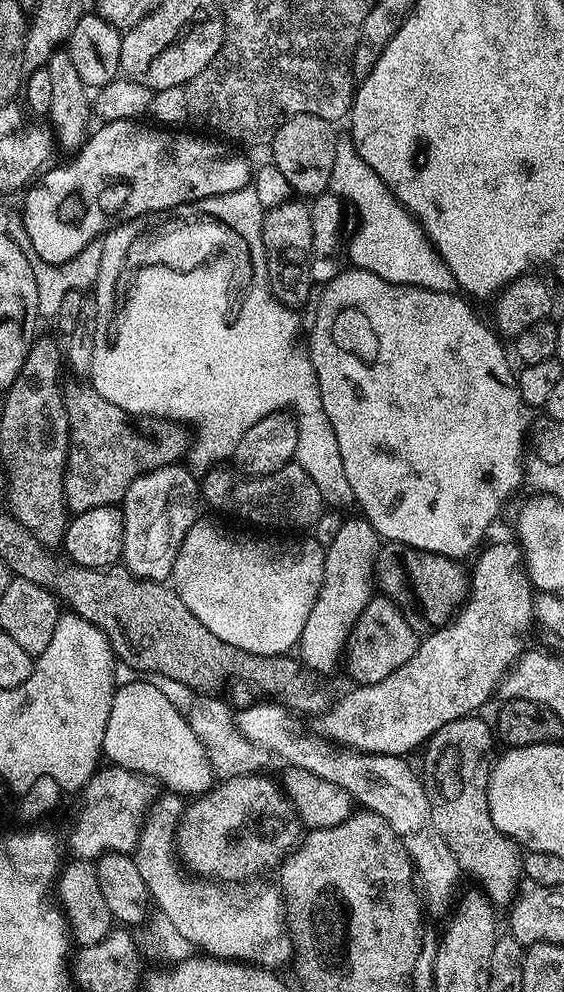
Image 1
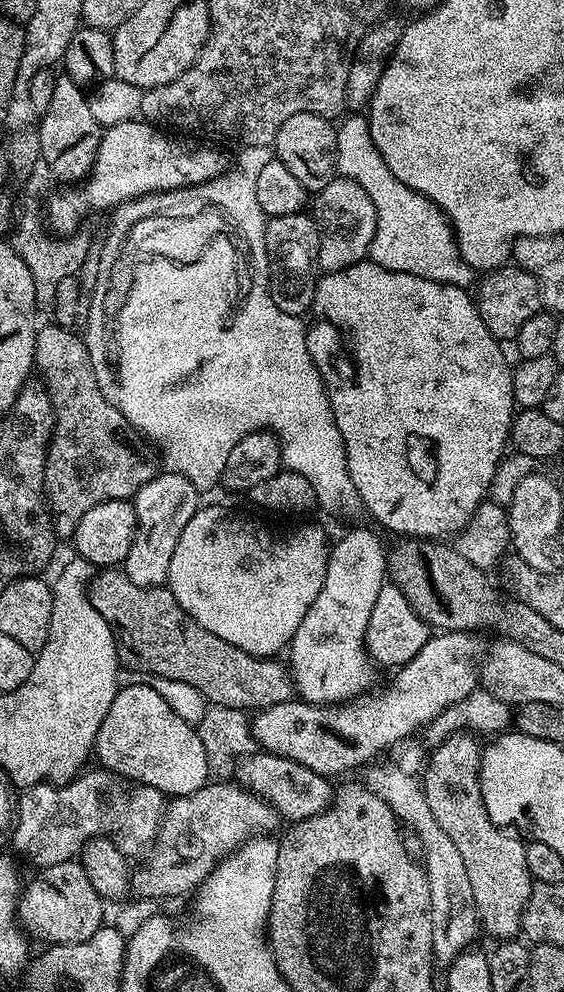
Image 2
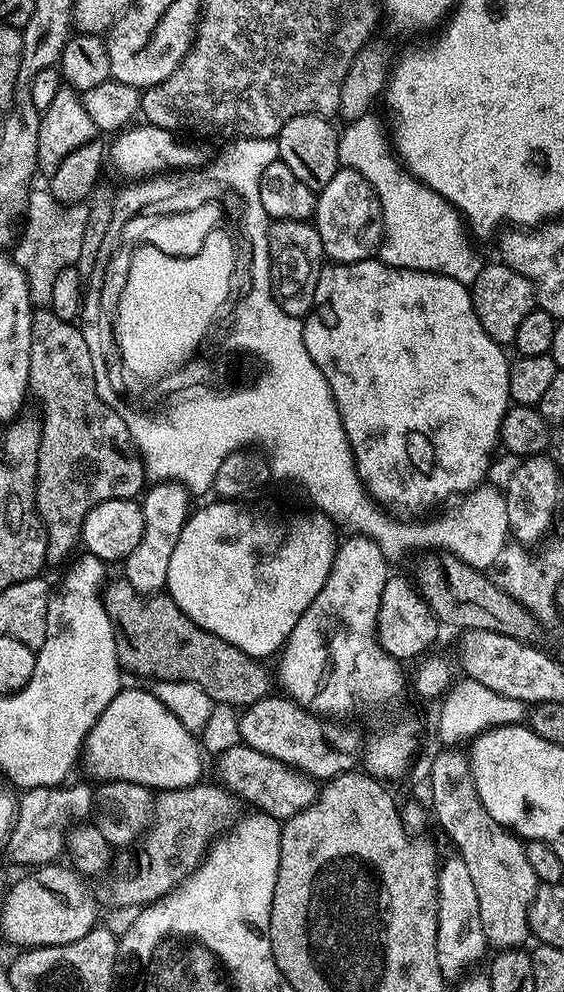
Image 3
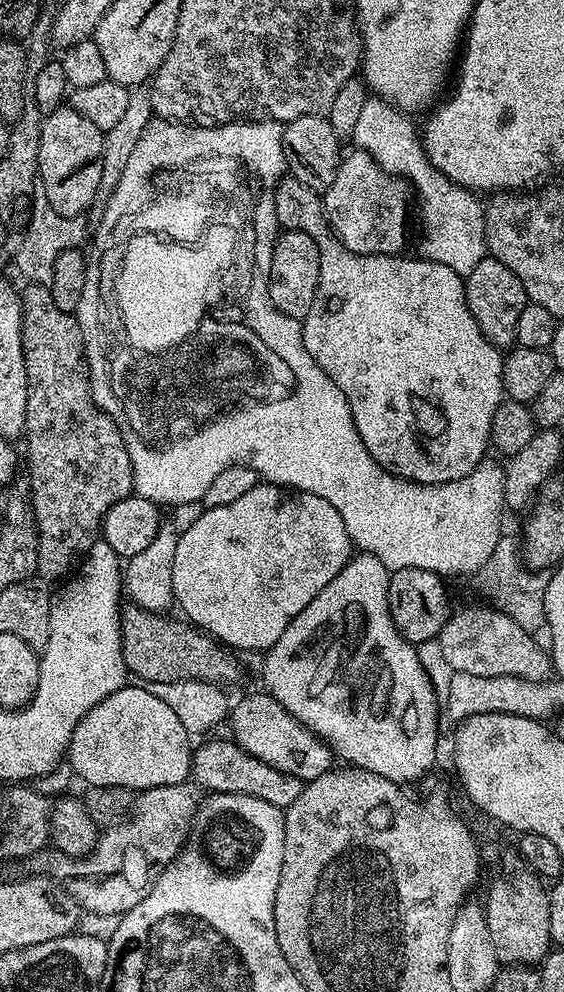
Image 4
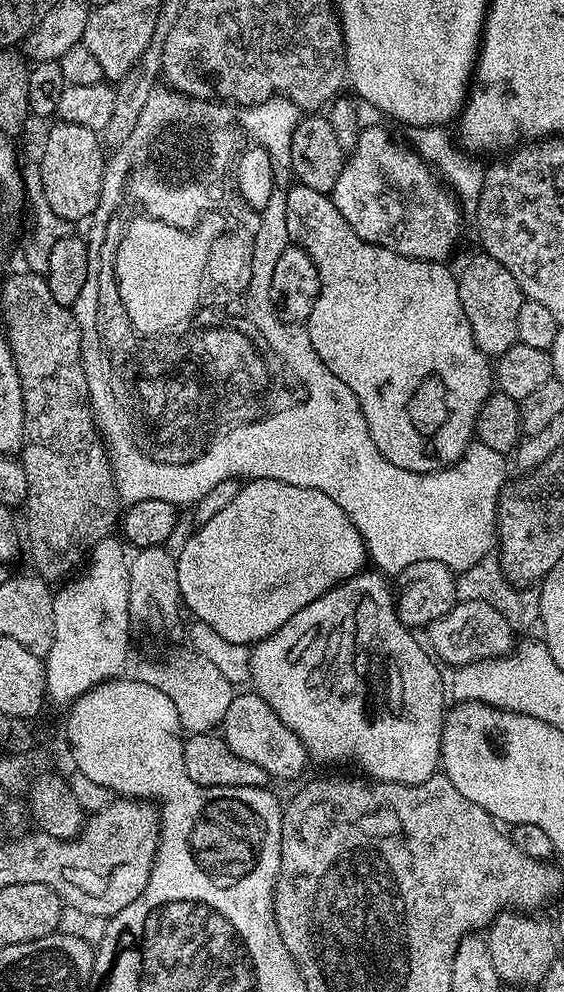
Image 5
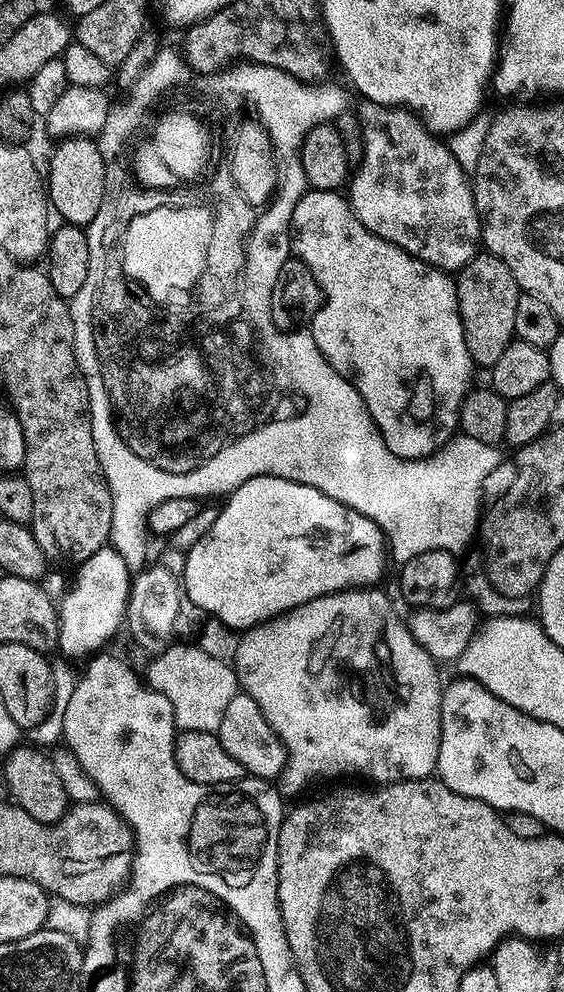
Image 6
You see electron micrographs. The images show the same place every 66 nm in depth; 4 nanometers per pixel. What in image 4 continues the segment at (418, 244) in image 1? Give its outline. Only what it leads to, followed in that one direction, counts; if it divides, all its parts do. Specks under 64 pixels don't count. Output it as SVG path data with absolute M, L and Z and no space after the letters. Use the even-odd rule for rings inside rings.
M369 98L354 125L351 143L356 143L353 145L359 151L369 152L385 172L407 180L415 195L420 195L420 224L424 233L420 236L419 255L430 262L442 262L442 266L450 266L450 270L467 278L470 270L489 255L485 205L477 193L447 180L429 162L417 125L415 128L403 115L407 116L388 101Z

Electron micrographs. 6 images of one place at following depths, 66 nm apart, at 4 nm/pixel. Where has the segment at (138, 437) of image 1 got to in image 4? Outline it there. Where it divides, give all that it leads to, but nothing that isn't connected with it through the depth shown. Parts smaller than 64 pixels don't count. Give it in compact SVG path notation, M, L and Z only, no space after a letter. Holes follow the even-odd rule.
M29 283L26 288L20 298L22 354L26 362L28 383L26 426L22 443L28 447L26 483L36 519L36 576L41 580L55 582L59 576L67 577L73 571L72 559L75 556L83 557L88 547L96 543L110 506L133 495L132 463L128 453L129 443L122 438L120 427L109 413L103 412L97 398L92 397L93 381L88 375L82 332L75 315L66 310L58 310L51 287Z

